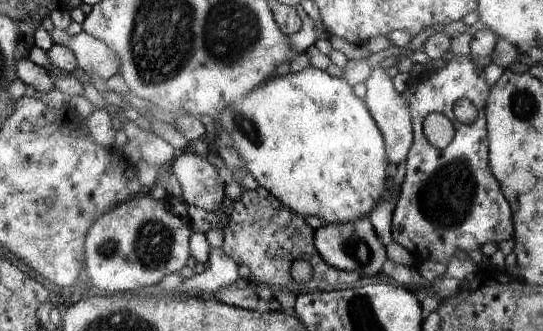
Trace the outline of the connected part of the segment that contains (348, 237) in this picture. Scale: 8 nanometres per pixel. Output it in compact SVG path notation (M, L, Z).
M362 215L350 223L323 223L319 229L313 229L314 245L318 254L325 263L331 264L335 269L358 272L372 280L381 273L382 266L387 260L385 246L378 239L369 215Z

